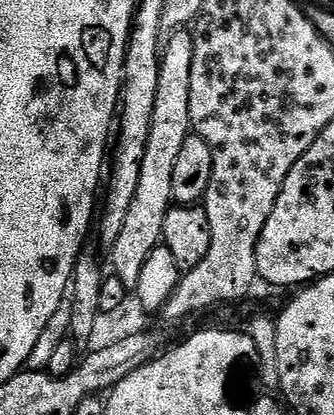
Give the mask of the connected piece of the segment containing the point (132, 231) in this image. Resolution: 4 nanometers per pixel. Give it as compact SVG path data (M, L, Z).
M187 28L167 34L160 55L158 71L158 99L154 103L154 123L150 123L150 143L146 143L146 156L142 159L142 175L138 178L138 191L134 203L126 214L126 224L118 235L118 243L110 251L111 272L128 290L135 290L138 275L146 267L146 259L161 244L164 224L169 209L173 208L170 182L174 180L174 162L182 151L182 143L190 136L190 67L194 67L194 43Z

